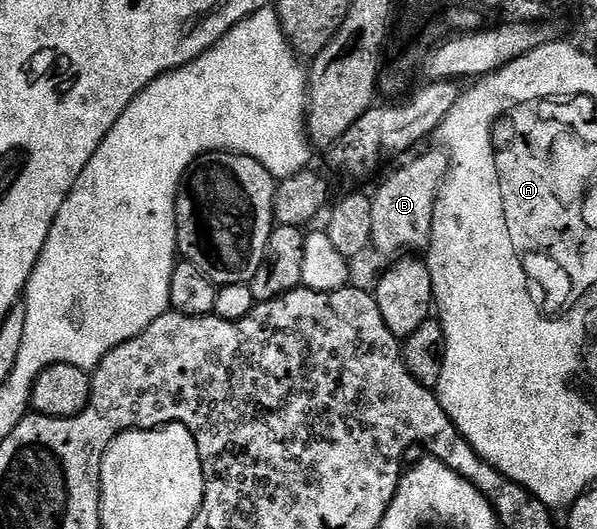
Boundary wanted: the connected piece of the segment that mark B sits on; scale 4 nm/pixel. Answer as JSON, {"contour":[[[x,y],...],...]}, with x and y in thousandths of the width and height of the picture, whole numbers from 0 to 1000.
{"contour":[[[747,282],[715,284],[704,299],[690,302],[683,314],[655,329],[625,367],[625,439],[621,465],[643,491],[673,482],[680,465],[702,465],[720,459],[725,393],[735,374],[735,357],[742,352],[742,335],[749,331],[752,293]]]}

